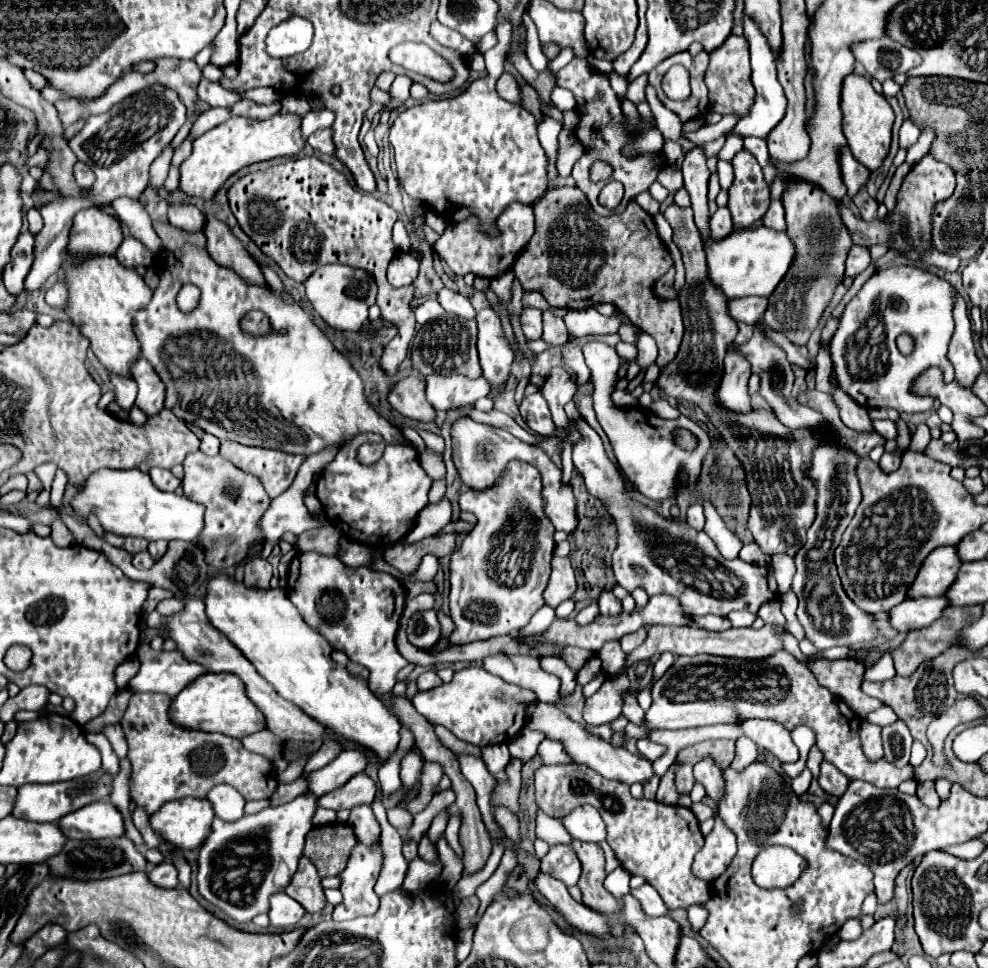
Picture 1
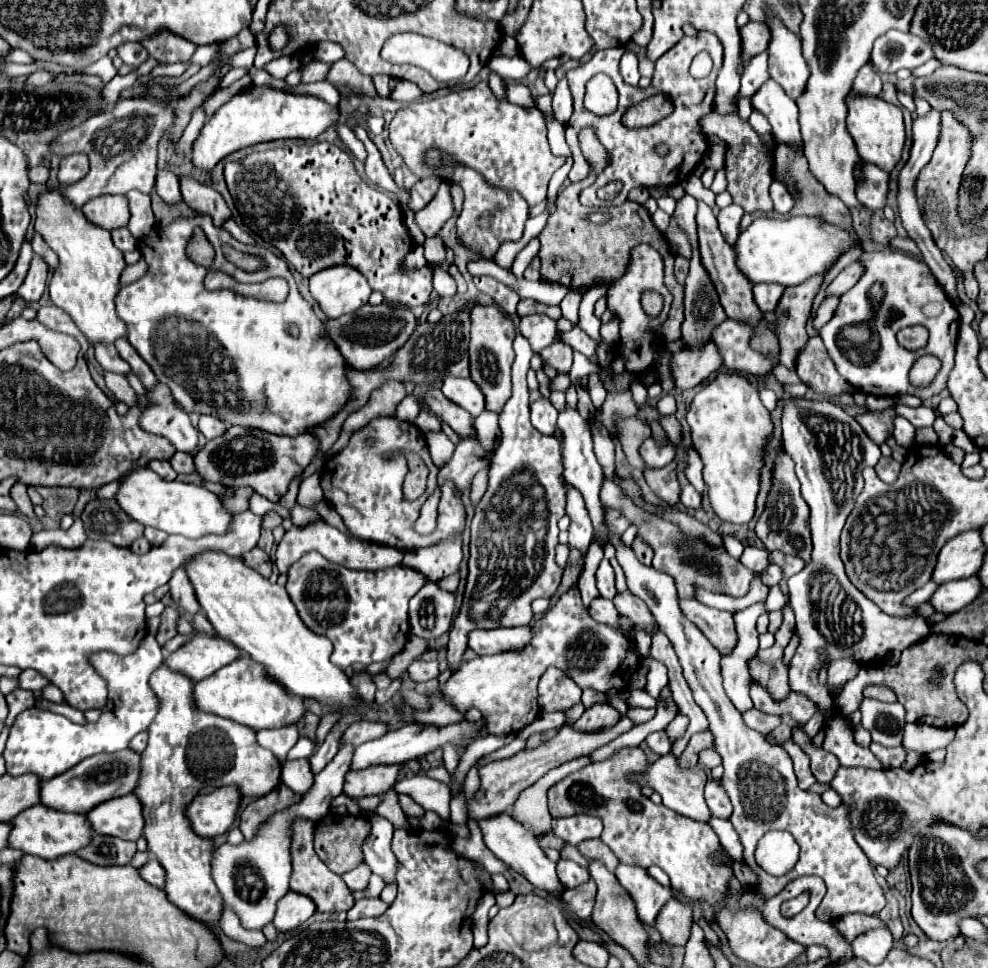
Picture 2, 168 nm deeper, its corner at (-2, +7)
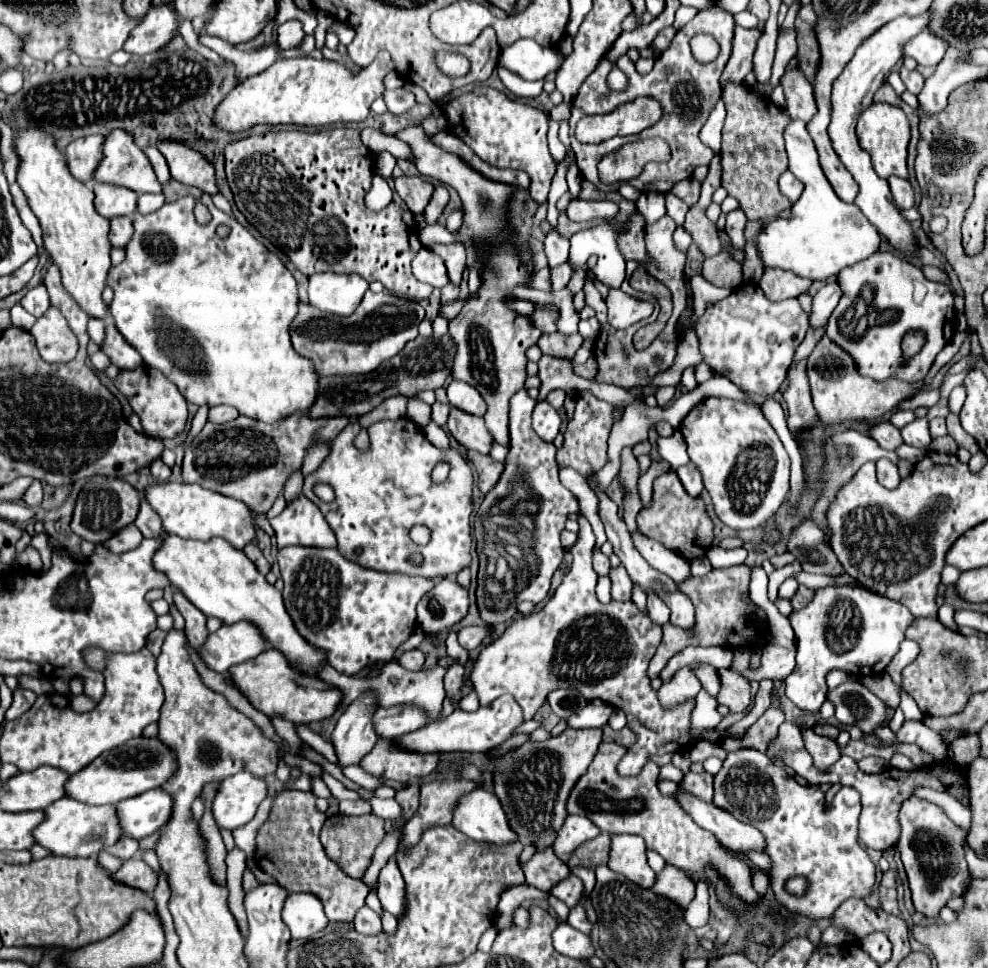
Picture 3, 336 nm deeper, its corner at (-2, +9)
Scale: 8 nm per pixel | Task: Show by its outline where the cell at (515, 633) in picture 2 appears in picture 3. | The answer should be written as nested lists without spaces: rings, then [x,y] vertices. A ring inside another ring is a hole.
[[[472,625],[472,627],[462,627],[458,631],[458,641],[464,649],[472,651],[476,647],[480,647],[486,639],[490,639],[494,635],[494,627],[492,625],[486,625],[486,627],[480,627],[480,625]]]

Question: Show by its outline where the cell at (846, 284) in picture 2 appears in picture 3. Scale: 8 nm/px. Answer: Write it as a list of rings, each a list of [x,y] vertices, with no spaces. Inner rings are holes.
[[[836,279],[828,281],[816,295],[814,295],[814,301],[812,301],[812,315],[810,315],[810,325],[812,327],[820,327],[820,325],[826,325],[830,313],[834,311],[834,307],[838,305],[842,297],[842,289],[838,285]]]

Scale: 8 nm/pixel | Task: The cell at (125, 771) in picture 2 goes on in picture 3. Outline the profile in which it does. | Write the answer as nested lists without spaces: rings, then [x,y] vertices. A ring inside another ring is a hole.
[[[134,737],[124,745],[102,753],[66,781],[66,795],[88,805],[116,805],[122,799],[158,789],[174,773],[174,755],[156,737]]]

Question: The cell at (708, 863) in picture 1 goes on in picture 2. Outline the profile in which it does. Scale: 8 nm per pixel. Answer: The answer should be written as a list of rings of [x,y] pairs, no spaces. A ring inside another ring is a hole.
[[[710,779],[706,783],[706,803],[712,811],[714,817],[720,817],[720,819],[730,819],[732,815],[732,803],[720,783],[720,779]]]

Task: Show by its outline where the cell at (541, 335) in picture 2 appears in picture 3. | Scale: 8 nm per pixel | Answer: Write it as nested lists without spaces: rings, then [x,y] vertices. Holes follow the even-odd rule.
[[[542,333],[538,339],[538,347],[542,353],[554,355],[554,357],[574,357],[574,353],[580,349],[582,337],[579,333],[574,335],[562,335],[562,333]]]

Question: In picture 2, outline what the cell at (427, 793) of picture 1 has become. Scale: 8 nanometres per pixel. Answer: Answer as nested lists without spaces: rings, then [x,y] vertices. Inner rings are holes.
[[[400,795],[400,805],[402,805],[402,811],[408,816],[420,817],[424,813],[424,809],[410,795]]]

